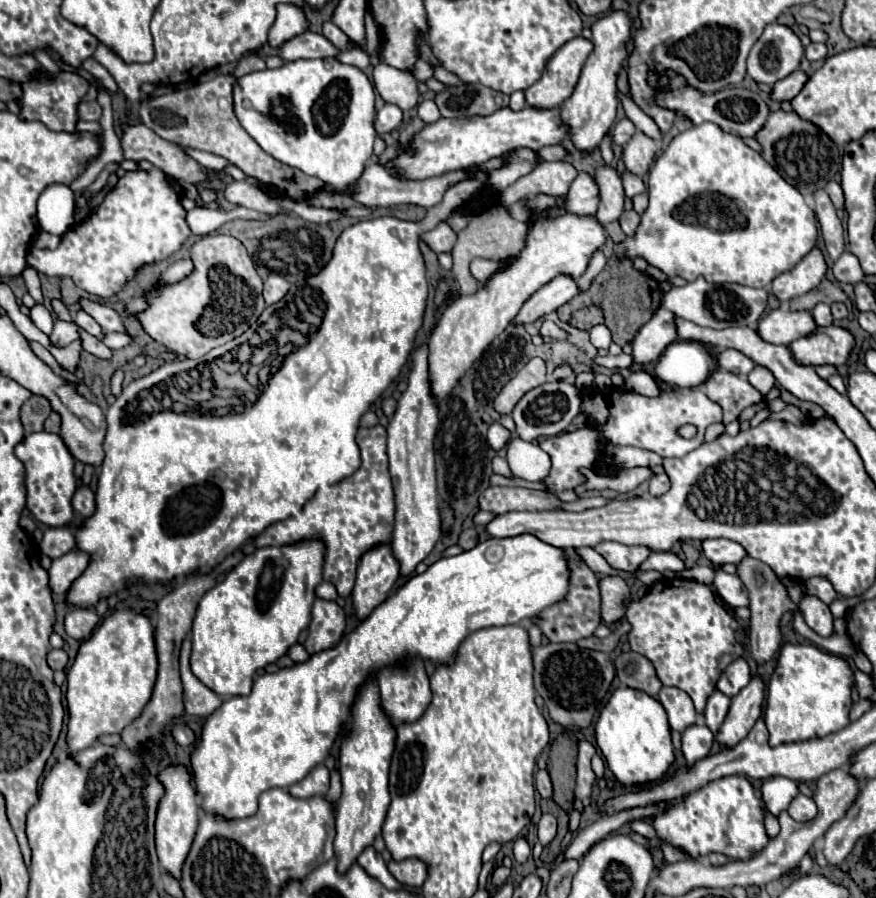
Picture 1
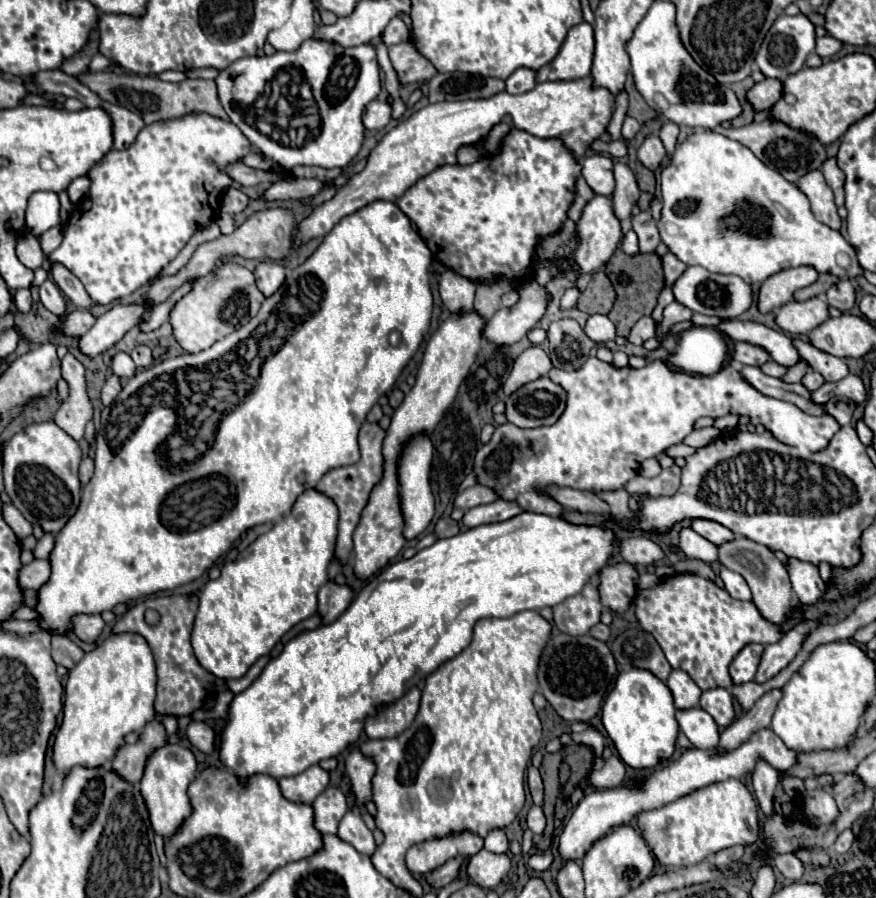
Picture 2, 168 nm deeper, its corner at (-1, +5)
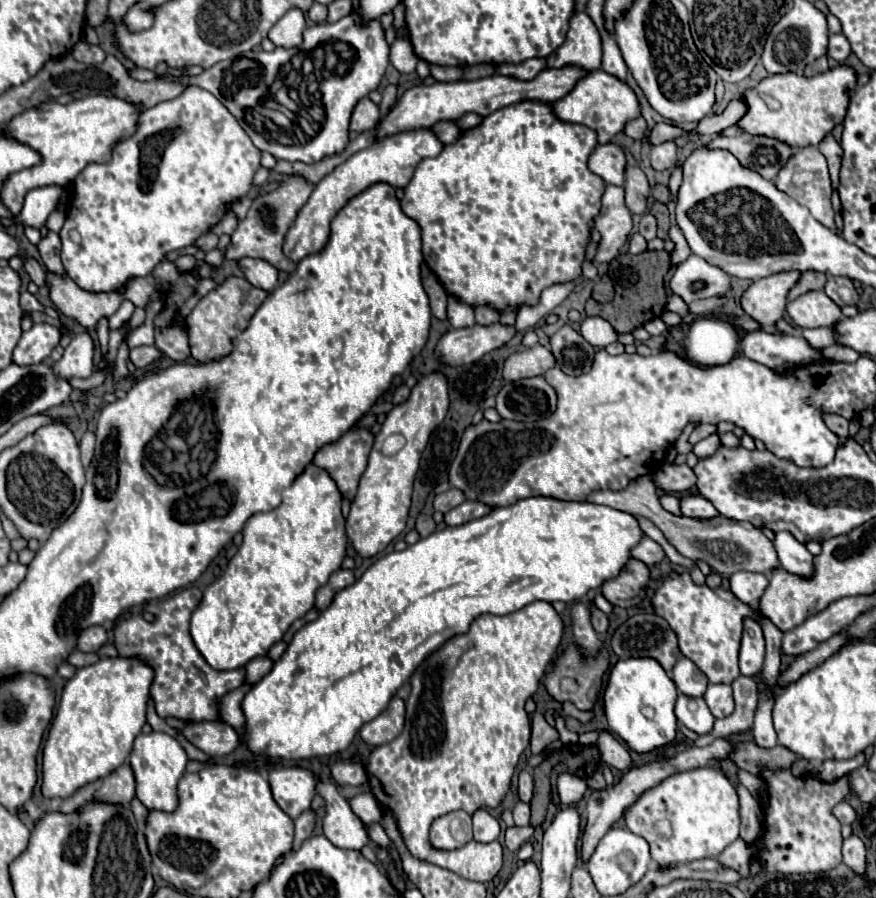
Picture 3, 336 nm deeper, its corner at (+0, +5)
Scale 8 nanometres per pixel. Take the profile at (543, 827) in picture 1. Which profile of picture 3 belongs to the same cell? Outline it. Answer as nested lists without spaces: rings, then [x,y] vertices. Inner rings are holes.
[[[517,802],[515,808],[513,808],[513,818],[515,818],[517,826],[529,826],[531,824],[531,808],[529,808],[529,804]]]

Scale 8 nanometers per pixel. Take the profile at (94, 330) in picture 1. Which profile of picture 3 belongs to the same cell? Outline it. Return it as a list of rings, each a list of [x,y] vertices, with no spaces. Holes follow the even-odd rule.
[[[33,324],[31,330],[23,332],[15,350],[13,362],[15,364],[37,364],[39,360],[47,360],[53,348],[59,344],[63,334],[69,334],[67,326],[53,326],[53,324]]]

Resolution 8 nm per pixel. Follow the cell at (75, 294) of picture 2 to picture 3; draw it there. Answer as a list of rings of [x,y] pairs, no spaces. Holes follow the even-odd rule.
[[[49,232],[41,242],[39,242],[39,254],[41,254],[41,260],[45,264],[45,268],[49,272],[53,272],[55,276],[65,276],[65,268],[61,264],[61,258],[59,258],[59,252],[61,252],[61,240],[55,232]]]

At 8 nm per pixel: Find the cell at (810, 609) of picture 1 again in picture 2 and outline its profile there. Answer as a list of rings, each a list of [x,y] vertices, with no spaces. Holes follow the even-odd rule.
[[[788,558],[786,570],[790,574],[792,590],[796,592],[798,600],[802,604],[814,604],[814,602],[818,602],[822,598],[822,594],[824,594],[824,582],[820,578],[818,566],[804,564],[802,560]]]

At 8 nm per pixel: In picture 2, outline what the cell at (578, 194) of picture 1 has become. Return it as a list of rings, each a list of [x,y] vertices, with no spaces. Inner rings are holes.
[[[590,154],[582,160],[582,176],[588,186],[602,196],[612,196],[614,192],[614,172],[612,172],[612,158],[602,154]]]

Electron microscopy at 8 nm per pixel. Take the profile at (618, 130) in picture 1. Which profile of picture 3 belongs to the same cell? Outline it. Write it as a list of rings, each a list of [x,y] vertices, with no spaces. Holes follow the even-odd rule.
[[[637,116],[637,118],[633,118],[633,120],[629,120],[629,122],[625,124],[623,132],[625,132],[629,138],[633,138],[633,140],[641,140],[641,138],[647,134],[647,124],[645,124],[645,120],[643,120],[641,116]]]

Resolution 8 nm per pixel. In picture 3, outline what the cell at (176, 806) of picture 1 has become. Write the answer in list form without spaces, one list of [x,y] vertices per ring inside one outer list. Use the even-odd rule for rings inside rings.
[[[151,732],[151,734],[139,734],[135,738],[133,750],[131,750],[131,768],[135,772],[137,780],[137,798],[143,802],[147,810],[161,810],[161,812],[175,812],[179,804],[177,796],[177,784],[187,768],[187,754],[181,748],[181,744],[165,734],[165,732]]]

